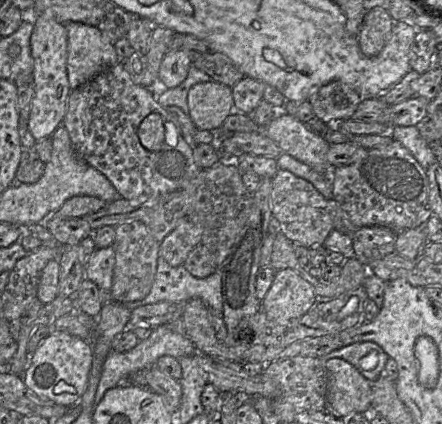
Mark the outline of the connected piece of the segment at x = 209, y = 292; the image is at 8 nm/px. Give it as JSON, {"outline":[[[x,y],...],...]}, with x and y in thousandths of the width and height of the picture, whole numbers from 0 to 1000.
{"outline":[[[360,604],[337,693],[321,708],[276,717],[301,731],[314,722],[369,710],[419,717],[434,703],[452,703],[480,738],[505,745],[500,646],[489,639],[464,656],[443,656],[416,625],[387,627]]]}

